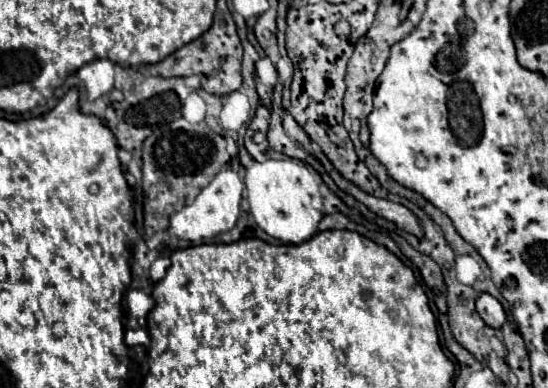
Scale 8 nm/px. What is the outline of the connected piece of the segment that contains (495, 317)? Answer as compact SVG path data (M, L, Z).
M481 293L477 297L477 313L493 329L499 329L505 323L505 311L503 311L501 303L495 297L491 297L489 293Z

